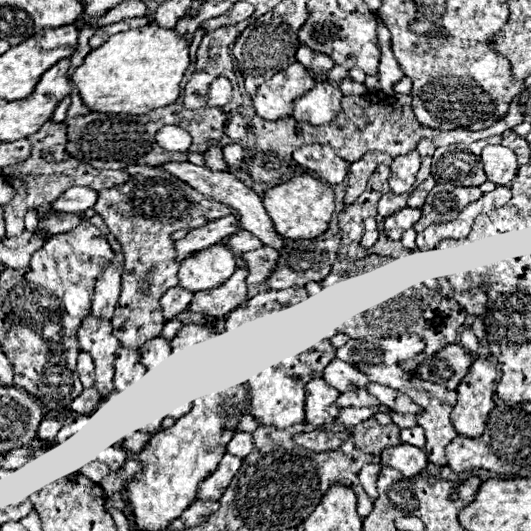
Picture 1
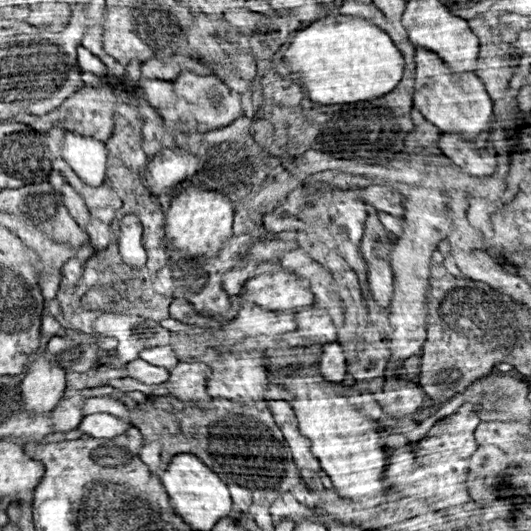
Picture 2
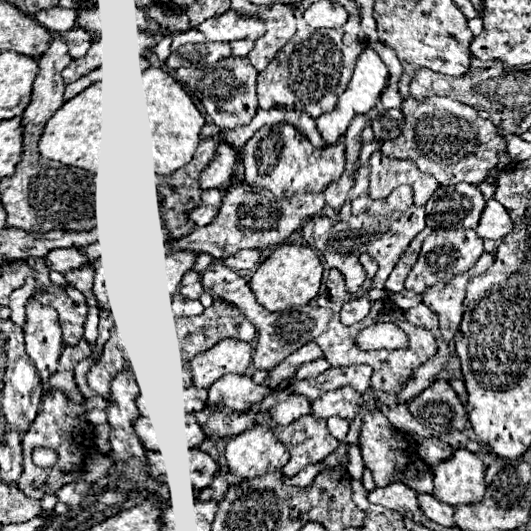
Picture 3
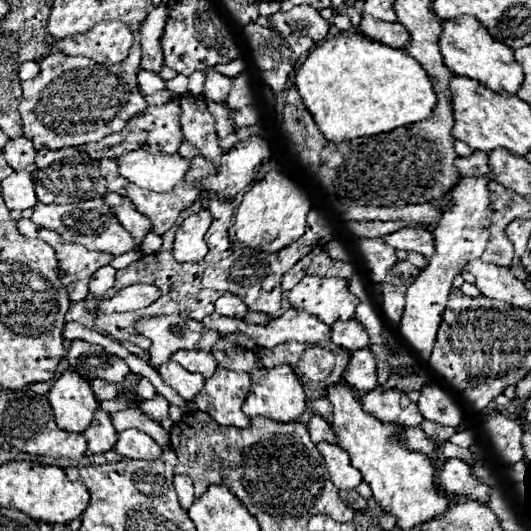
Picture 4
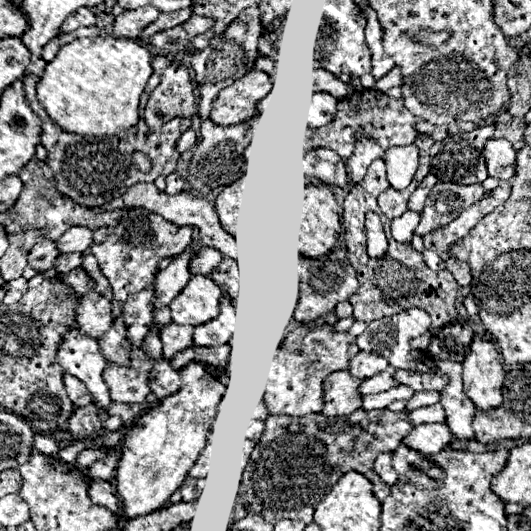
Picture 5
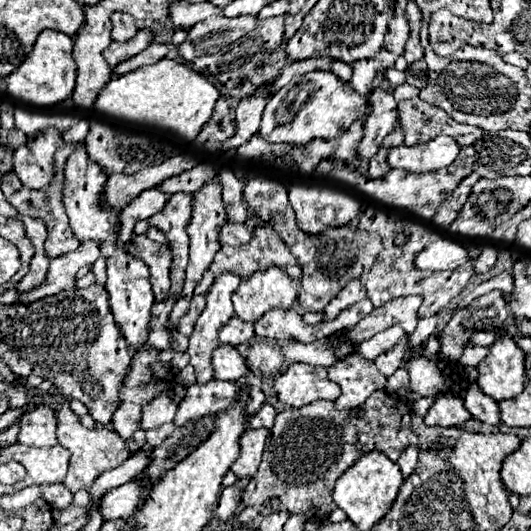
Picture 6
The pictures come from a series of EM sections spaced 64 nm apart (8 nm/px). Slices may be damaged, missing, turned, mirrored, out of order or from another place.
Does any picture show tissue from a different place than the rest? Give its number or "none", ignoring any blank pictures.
none

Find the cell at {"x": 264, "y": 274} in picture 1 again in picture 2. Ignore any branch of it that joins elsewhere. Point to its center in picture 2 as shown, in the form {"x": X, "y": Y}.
{"x": 237, "y": 276}

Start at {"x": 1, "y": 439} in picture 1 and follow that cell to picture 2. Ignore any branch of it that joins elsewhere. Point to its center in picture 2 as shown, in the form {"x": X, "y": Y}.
{"x": 499, "y": 399}

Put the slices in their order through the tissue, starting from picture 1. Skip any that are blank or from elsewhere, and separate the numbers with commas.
1, 5, 2, 4, 6, 3

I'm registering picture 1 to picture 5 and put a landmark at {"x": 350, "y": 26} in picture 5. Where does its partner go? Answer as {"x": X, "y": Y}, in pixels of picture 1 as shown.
{"x": 361, "y": 24}

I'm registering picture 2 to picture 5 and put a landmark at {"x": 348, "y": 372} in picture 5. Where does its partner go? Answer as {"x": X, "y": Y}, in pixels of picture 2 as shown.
{"x": 180, "y": 360}

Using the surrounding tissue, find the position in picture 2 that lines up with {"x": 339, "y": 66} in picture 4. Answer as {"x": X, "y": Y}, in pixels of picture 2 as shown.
{"x": 326, "y": 45}

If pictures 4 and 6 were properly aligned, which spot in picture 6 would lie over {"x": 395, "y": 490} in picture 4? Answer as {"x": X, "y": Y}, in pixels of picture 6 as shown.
{"x": 198, "y": 487}

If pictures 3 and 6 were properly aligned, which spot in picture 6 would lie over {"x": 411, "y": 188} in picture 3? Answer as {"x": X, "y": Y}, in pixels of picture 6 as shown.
{"x": 455, "y": 136}

